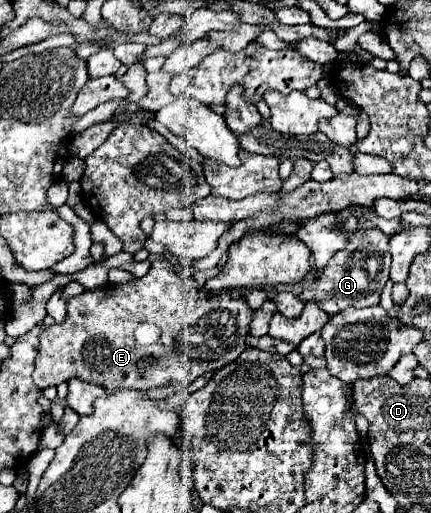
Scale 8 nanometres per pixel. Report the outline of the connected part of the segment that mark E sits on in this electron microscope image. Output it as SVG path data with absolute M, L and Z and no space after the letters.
M170 259L154 261L150 271L124 285L104 285L94 291L84 291L82 295L76 295L68 301L68 315L62 325L52 325L48 331L42 333L40 337L40 347L38 347L38 357L36 357L36 369L34 369L34 383L40 389L46 389L50 385L60 385L72 377L78 377L82 381L92 381L96 385L104 385L108 391L116 387L132 387L132 389L154 389L154 387L166 387L166 385L190 385L196 377L200 377L206 371L216 371L228 363L232 363L244 349L246 349L246 339L250 333L250 321L252 321L252 309L240 295L240 291L208 291L208 289L196 289L190 283L184 283L180 275L174 269L174 263Z

